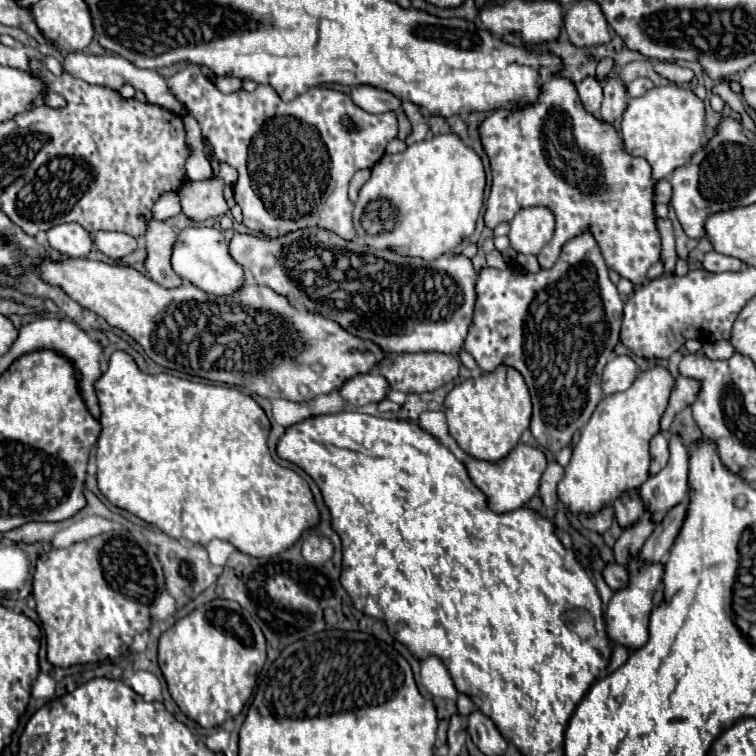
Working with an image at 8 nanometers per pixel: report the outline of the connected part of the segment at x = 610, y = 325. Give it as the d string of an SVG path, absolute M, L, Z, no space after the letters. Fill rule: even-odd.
M582 234L562 248L558 262L550 270L530 274L516 268L484 268L478 276L476 294L478 298L474 308L474 320L468 330L464 350L474 356L474 360L484 372L494 372L500 364L506 364L510 368L516 368L524 376L534 404L530 432L544 448L556 454L572 440L574 432L588 422L594 408L602 400L600 378L606 362L614 354L614 346L618 344L622 320L616 318L612 302L620 302L620 296L616 292L616 286L608 278L608 268L602 260L600 248L590 234ZM594 276L602 280L598 288L592 286Z

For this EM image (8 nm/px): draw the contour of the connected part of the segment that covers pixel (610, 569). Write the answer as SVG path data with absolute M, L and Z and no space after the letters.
M610 564L610 566L604 568L604 580L606 580L606 584L610 586L612 592L628 586L628 578L630 578L628 570L622 568L620 564Z

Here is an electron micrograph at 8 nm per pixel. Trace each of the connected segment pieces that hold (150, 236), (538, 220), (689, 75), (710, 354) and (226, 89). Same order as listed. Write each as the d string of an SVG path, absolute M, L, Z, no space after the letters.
M148 218L144 222L146 222L144 268L148 276L166 288L180 286L182 280L176 276L176 272L170 266L170 250L176 240L176 230L156 218Z
M522 208L510 224L510 246L518 254L538 254L554 234L554 216L548 208Z
M656 62L654 72L674 84L686 84L694 78L694 72L690 68L684 68L684 66L672 64L672 62Z
M720 340L720 342L706 342L702 346L702 354L710 360L728 360L734 354L734 348L730 342Z
M232 76L230 78L216 78L216 86L222 94L234 94L236 90L240 90L242 82L238 78L232 78Z

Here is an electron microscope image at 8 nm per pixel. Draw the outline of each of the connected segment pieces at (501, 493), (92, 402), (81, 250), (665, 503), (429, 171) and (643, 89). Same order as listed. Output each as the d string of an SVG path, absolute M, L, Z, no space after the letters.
M518 444L504 460L498 462L482 462L482 460L472 460L468 464L468 474L472 482L486 494L488 506L496 514L512 512L528 504L532 496L536 496L540 488L540 478L546 470L546 456L528 444Z
M34 320L26 326L20 328L20 336L18 340L14 342L12 350L8 354L4 354L2 362L4 362L4 368L10 366L16 358L28 354L28 352L34 352L34 350L54 350L58 354L62 354L64 358L68 358L76 370L76 376L78 376L78 386L80 386L80 394L84 398L84 404L88 406L90 414L94 418L100 418L100 408L98 408L98 400L96 400L96 392L94 392L94 382L98 380L100 376L100 366L98 366L98 356L102 354L102 348L98 342L90 340L88 334L84 330L80 330L72 320Z
M60 224L46 232L52 250L70 258L84 258L92 248L92 236L80 224Z
M678 436L670 438L670 460L664 470L656 476L650 476L642 488L640 498L644 502L644 510L650 514L654 524L660 524L660 518L676 506L676 502L684 502L688 496L688 450L680 442Z
M440 134L432 140L410 144L402 154L384 154L374 164L368 182L360 188L352 222L356 234L364 240L364 244L372 248L388 248L404 256L436 260L438 256L452 252L462 240L466 240L474 232L482 208L484 186L484 166L474 150L464 146L456 134Z
M636 78L634 82L628 84L628 94L630 94L630 96L642 96L642 94L646 94L652 86L654 86L652 80L648 80L648 78Z

